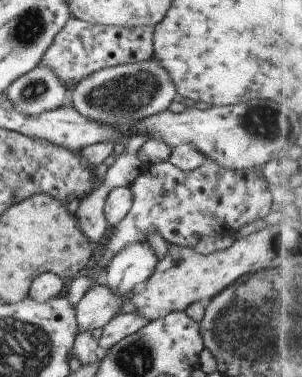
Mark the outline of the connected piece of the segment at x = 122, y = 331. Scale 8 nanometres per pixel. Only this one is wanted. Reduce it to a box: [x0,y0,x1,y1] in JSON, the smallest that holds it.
[98,312,150,352]

